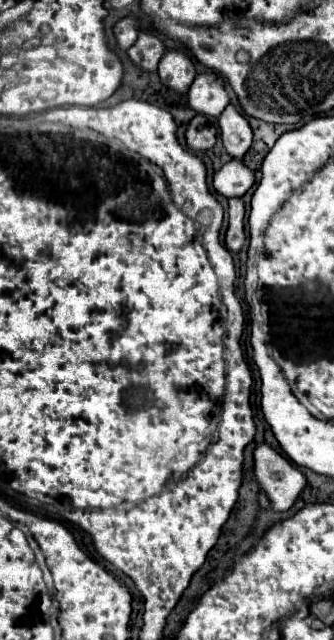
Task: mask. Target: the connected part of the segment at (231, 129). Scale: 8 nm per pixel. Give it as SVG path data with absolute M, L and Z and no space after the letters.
M227 105L219 117L219 129L229 155L235 159L243 159L253 141L253 131L247 117L239 113L233 105Z

